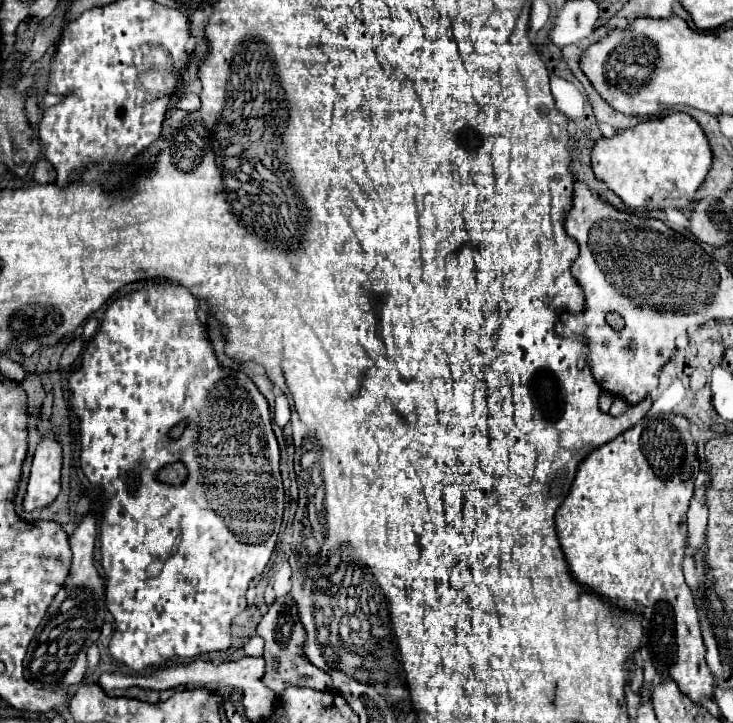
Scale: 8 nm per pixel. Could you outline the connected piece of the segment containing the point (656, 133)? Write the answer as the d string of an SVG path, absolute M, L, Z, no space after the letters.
M685 113L641 121L613 137L599 137L591 149L591 167L627 207L675 205L675 197L693 197L711 167L711 149L699 123Z

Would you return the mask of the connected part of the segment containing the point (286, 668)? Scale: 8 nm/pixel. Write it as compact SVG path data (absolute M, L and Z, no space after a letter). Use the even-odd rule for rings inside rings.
M287 595L287 603L273 603L267 613L261 617L261 623L257 627L257 635L261 635L265 639L265 655L269 661L279 657L279 667L273 669L273 665L267 665L267 677L263 677L263 683L275 693L281 695L287 687L311 687L317 691L331 691L333 683L331 677L327 673L323 673L321 669L315 669L315 665L307 663L307 659L299 653L301 645L303 645L303 625L299 623L297 617L297 607L291 599L291 595Z

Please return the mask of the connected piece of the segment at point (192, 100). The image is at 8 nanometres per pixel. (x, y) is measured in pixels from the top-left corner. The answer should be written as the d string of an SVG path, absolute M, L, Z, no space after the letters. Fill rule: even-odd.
M184 94L175 104L175 108L193 111L197 110L201 105L200 97L197 94Z

